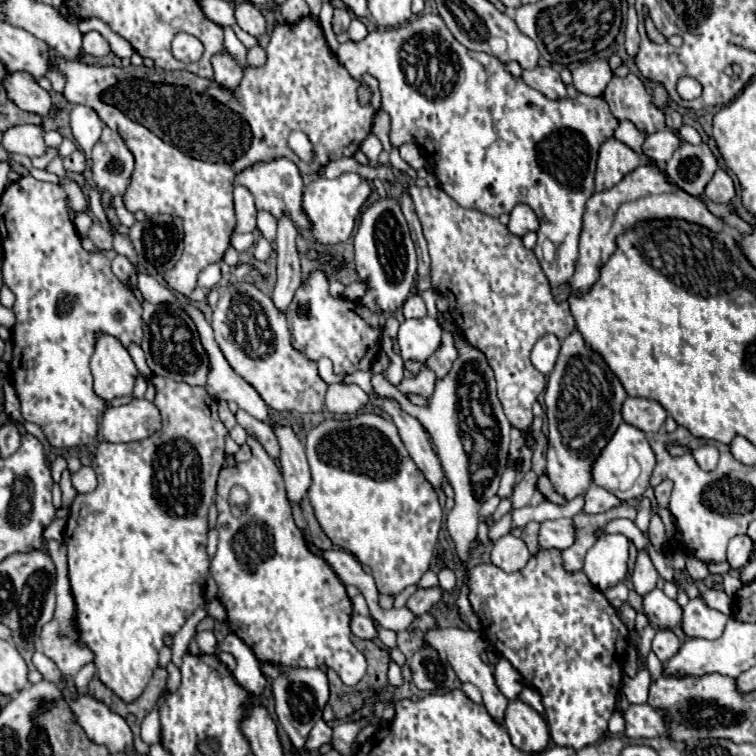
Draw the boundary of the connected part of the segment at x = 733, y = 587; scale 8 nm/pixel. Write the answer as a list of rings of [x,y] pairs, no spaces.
[[[726,574],[723,575],[722,584],[724,587],[724,592],[730,597],[735,597],[736,591],[743,586],[743,583],[738,577]]]

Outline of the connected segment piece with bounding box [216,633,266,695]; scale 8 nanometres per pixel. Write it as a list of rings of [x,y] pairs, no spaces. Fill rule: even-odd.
[[[228,633],[224,637],[224,641],[216,643],[216,653],[232,653],[236,659],[236,669],[234,669],[236,681],[246,691],[250,691],[254,695],[262,695],[266,679],[260,671],[260,661],[252,653],[252,649],[248,649],[248,645],[244,645],[244,641],[240,641],[234,633]]]

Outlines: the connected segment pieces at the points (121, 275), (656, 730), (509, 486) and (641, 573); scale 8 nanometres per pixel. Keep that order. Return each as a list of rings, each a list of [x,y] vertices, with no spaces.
[[[116,255],[116,259],[112,261],[112,271],[114,271],[114,275],[116,275],[122,283],[126,283],[126,281],[130,279],[134,267],[132,267],[132,263],[130,263],[126,257]]]
[[[630,705],[624,713],[626,729],[624,737],[640,739],[640,737],[660,737],[666,731],[664,711],[654,709],[650,705]]]
[[[510,467],[504,471],[502,475],[502,481],[500,481],[500,489],[498,489],[498,497],[500,499],[510,499],[512,497],[512,489],[514,489],[514,483],[516,483],[516,471]]]
[[[638,551],[636,563],[634,563],[634,573],[632,573],[632,583],[634,589],[640,597],[644,597],[646,593],[650,593],[656,587],[658,581],[658,571],[654,569],[650,557],[644,551]]]

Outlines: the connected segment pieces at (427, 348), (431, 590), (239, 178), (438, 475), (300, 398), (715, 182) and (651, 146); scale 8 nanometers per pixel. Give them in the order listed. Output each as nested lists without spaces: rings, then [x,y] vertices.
[[[432,317],[406,319],[398,331],[400,357],[404,361],[424,363],[440,347],[440,325]]]
[[[436,585],[436,587],[428,587],[428,589],[418,589],[410,599],[408,599],[408,603],[406,603],[406,607],[412,611],[412,613],[416,613],[416,615],[424,615],[426,611],[430,611],[438,601],[440,601],[440,597],[442,597],[442,587],[440,585]]]
[[[278,157],[278,159],[272,159],[272,161],[260,161],[260,165],[252,165],[252,167],[244,169],[244,171],[240,171],[234,177],[234,185],[248,187],[248,191],[256,199],[256,207],[258,209],[266,209],[274,217],[280,217],[282,213],[290,213],[290,217],[292,217],[292,221],[294,221],[296,227],[300,227],[302,231],[310,229],[310,221],[304,215],[302,205],[300,205],[302,203],[304,183],[302,183],[298,167],[292,161],[288,161],[286,157]]]
[[[374,393],[370,395],[370,401],[378,407],[382,407],[394,421],[394,425],[398,427],[400,439],[404,441],[410,457],[414,459],[414,463],[420,467],[420,471],[424,473],[424,477],[430,481],[430,485],[434,487],[434,491],[442,489],[442,479],[444,479],[444,469],[440,465],[440,459],[436,457],[436,453],[432,451],[430,439],[426,429],[420,425],[418,419],[410,417],[408,413],[404,413],[396,401],[392,399],[380,399]]]
[[[234,281],[226,287],[214,309],[212,329],[230,367],[260,393],[268,407],[298,413],[322,411],[328,385],[320,379],[316,363],[290,345],[286,317],[254,283]]]
[[[718,169],[718,171],[714,173],[714,177],[708,181],[708,185],[706,185],[706,189],[704,189],[704,195],[706,195],[710,201],[714,201],[714,203],[730,203],[732,197],[736,195],[732,177],[730,177],[726,171]]]
[[[670,129],[666,131],[656,131],[652,135],[646,137],[644,143],[644,153],[656,161],[656,163],[664,163],[672,157],[672,153],[682,145],[682,139],[676,137]]]

